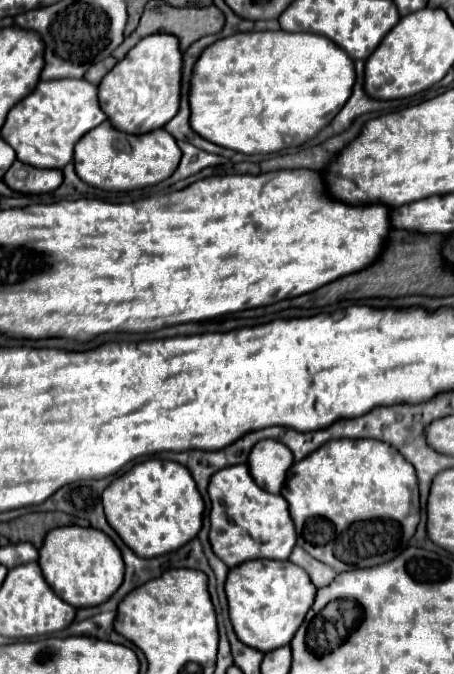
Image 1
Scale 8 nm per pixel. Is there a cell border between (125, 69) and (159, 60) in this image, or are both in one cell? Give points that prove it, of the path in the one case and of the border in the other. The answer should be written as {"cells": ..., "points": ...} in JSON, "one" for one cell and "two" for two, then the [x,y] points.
{"cells":"one","points":[[143,61]]}

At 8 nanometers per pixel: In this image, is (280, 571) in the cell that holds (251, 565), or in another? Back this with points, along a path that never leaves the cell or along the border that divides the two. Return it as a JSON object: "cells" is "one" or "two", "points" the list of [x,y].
{"cells":"one","points":[[259,576],[269,574]]}

